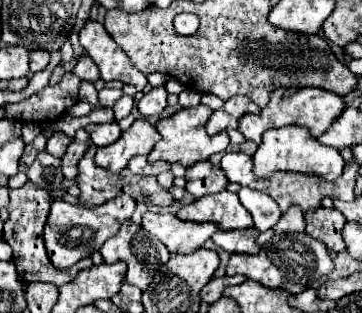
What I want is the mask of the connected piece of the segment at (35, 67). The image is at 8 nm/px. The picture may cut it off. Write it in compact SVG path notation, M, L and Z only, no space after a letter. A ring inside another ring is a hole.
M30 51L30 71L42 71L50 61L50 53L48 51Z

